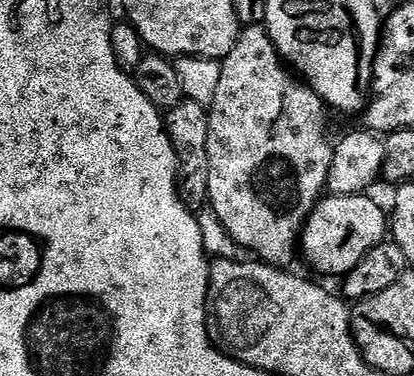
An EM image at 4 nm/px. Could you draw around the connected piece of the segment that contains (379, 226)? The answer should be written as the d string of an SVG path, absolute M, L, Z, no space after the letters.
M332 194L326 195L315 207L313 208L313 213L309 215L309 221L305 223L304 229L299 237L299 248L303 253L303 256L306 256L309 259L309 264L317 272L322 272L325 276L338 276L338 278L344 278L348 276L351 270L355 270L355 266L359 266L359 262L367 254L367 250L371 250L375 246L384 244L387 239L387 212L380 208L375 201L372 200L372 195L362 194L360 196L335 196Z

